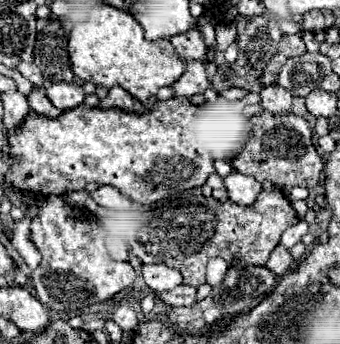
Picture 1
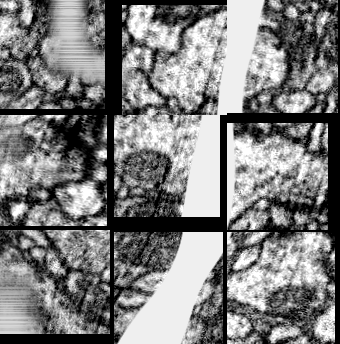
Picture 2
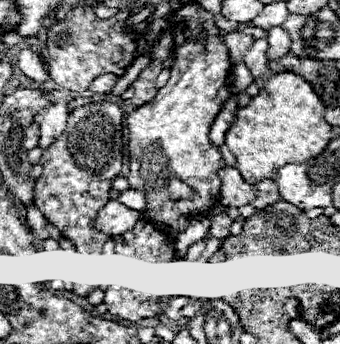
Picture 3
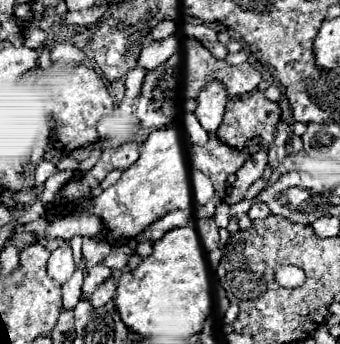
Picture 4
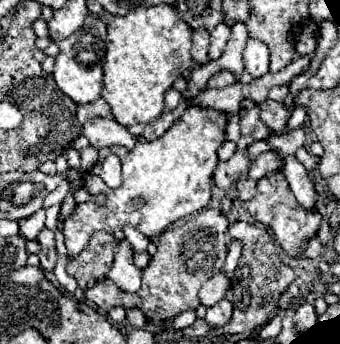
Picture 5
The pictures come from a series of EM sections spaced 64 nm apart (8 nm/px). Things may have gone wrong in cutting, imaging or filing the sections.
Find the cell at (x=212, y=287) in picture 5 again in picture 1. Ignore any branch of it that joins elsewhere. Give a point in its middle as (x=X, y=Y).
(x=159, y=279)

